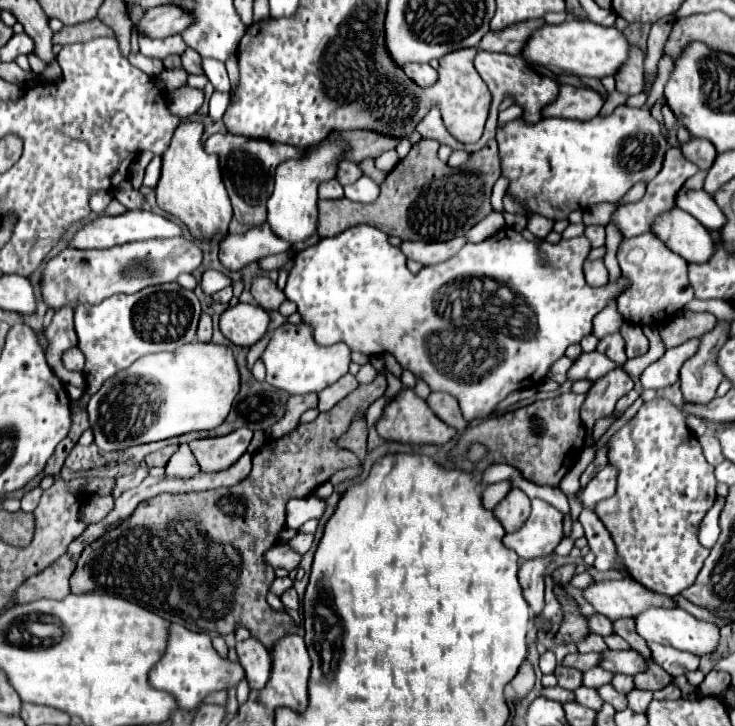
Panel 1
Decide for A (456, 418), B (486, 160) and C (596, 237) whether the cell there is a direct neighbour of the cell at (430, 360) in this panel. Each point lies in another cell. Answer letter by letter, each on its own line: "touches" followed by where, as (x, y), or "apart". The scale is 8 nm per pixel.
A: touches (457, 403)
B: touches (358, 225)
C: touches (589, 240)

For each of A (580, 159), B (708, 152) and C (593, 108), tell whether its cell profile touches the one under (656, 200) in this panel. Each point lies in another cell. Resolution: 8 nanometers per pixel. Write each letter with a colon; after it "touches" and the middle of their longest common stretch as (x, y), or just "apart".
A: touches (661, 165)
B: touches (687, 158)
C: apart

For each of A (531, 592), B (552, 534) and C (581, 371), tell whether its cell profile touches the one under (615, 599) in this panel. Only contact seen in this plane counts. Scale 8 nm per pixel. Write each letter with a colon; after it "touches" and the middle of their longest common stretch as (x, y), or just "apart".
A: apart
B: apart
C: apart

